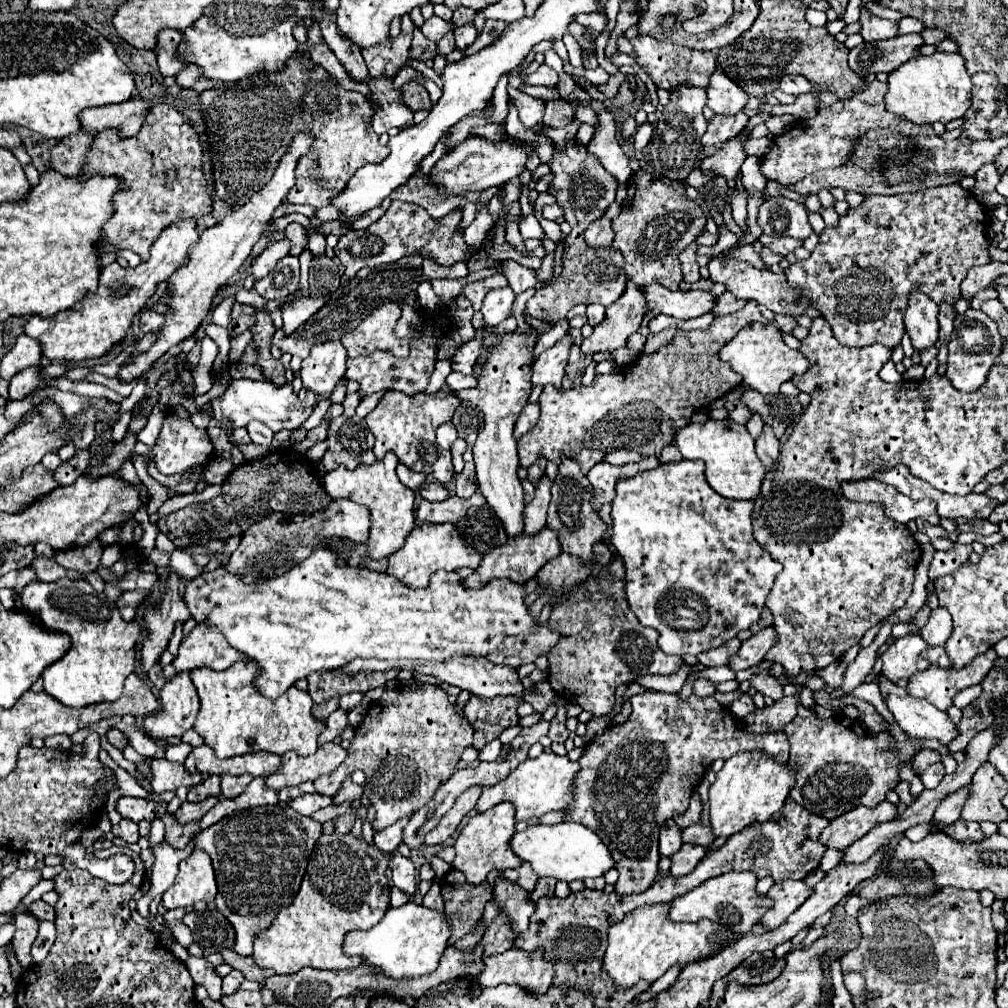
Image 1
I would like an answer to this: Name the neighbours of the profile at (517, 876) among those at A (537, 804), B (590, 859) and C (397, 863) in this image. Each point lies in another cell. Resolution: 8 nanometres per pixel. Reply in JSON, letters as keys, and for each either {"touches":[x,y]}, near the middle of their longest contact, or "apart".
{"A":"apart","B":{"touches":[531,868]},"C":"apart"}

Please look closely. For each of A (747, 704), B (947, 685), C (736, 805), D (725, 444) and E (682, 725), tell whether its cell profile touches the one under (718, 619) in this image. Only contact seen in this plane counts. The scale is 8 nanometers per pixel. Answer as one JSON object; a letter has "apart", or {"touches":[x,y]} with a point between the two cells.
{"A":"apart","B":"apart","C":"apart","D":{"touches":[710,485]},"E":"apart"}

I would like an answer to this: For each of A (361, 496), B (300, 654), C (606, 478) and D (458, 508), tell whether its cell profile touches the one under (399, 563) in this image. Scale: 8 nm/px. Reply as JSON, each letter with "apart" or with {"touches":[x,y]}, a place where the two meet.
{"A":{"touches":[403,543]},"B":{"touches":[418,587]},"C":"apart","D":{"touches":[434,524]}}

